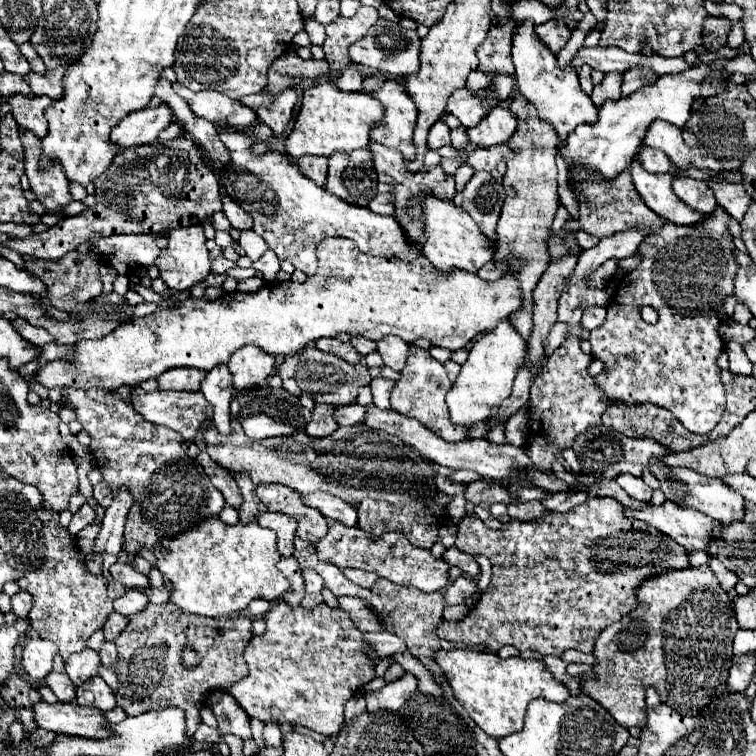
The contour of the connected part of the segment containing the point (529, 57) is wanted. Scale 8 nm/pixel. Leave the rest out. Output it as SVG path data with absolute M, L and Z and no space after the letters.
M530 20L518 22L512 44L512 60L516 66L518 90L536 106L538 116L554 126L560 140L566 140L570 130L574 130L578 124L594 124L594 120L598 120L598 108L592 104L590 96L584 94L584 90L580 88L576 70L556 66L556 56L536 36L534 24Z

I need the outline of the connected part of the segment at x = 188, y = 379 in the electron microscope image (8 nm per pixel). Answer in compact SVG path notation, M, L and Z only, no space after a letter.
M166 370L158 376L158 390L200 390L200 380L206 376L206 370Z

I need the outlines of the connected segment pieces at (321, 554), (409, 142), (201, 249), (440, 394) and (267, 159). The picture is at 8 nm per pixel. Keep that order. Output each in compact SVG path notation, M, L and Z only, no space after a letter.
M332 522L328 534L316 544L316 554L320 560L332 562L340 570L344 568L360 568L368 572L376 572L378 576L398 584L418 588L422 592L436 592L448 584L448 568L444 560L438 560L430 554L430 550L422 550L406 542L406 536L388 532L384 536L370 536L364 530L348 528L342 522Z
M386 80L382 88L372 92L384 106L384 120L370 132L370 138L378 144L400 150L404 160L416 158L416 146L412 132L416 126L418 110L410 94L396 80Z
M186 226L178 230L168 230L168 246L160 252L156 266L160 270L160 278L168 284L172 290L190 290L194 284L202 282L210 274L210 254L204 236L204 226Z
M412 344L410 352L408 352L406 366L400 372L400 380L396 382L396 386L392 390L390 404L392 404L392 408L396 412L400 412L404 416L416 418L418 422L422 422L428 430L432 430L434 434L438 434L446 442L460 442L460 440L468 438L470 428L466 428L466 426L454 426L450 422L448 406L444 402L448 390L450 390L450 380L448 380L448 374L444 370L444 366L438 360L434 360L428 350Z
M242 132L220 134L220 140L230 150L230 166L220 178L222 186L254 218L252 230L266 240L268 248L274 250L280 260L290 260L304 274L312 276L316 272L316 244L329 236L350 238L364 254L370 256L398 258L406 262L422 256L420 244L408 238L396 218L380 216L368 208L342 202L302 176L298 166L280 152L252 156L252 138Z

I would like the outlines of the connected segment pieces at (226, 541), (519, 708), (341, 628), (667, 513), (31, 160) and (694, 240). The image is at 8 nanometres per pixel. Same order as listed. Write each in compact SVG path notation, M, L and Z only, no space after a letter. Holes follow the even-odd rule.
M208 518L194 530L166 540L168 552L156 552L156 568L162 572L164 582L172 588L170 602L182 612L228 618L244 610L252 600L262 598L268 602L280 600L290 584L276 568L280 554L276 552L276 534L262 528L258 522L228 526L220 518Z
M472 648L438 650L434 654L446 682L450 684L454 698L464 706L470 718L492 738L504 738L520 732L524 726L526 706L534 698L546 698L550 702L564 702L570 692L554 680L542 660L522 660L518 656L502 660L492 652L478 652Z
M284 602L274 604L266 614L266 632L254 636L246 650L244 660L248 664L248 676L230 686L228 694L242 706L248 718L258 718L260 722L278 722L278 724L300 724L318 734L330 736L338 734L344 722L344 704L364 690L364 684L374 680L374 664L378 656L370 658L368 650L372 644L364 640L364 632L358 630L350 618L340 608L330 608L324 602L312 610L290 608Z
M666 500L658 508L648 506L646 510L640 512L626 508L626 516L644 520L646 524L674 538L678 544L686 546L686 550L708 550L710 542L724 528L718 520L690 508L680 508L670 500Z
M20 132L22 144L24 144L24 156L26 156L26 176L30 180L30 190L34 192L36 200L46 206L50 214L58 214L64 218L58 210L66 204L70 204L74 198L68 190L68 180L62 174L60 166L52 166L48 172L40 172L38 160L42 154L40 138L34 138L30 132Z
M716 206L714 212L706 216L700 226L674 226L666 222L658 234L650 234L638 246L640 264L624 276L616 288L610 304L606 306L606 322L590 332L592 356L604 362L604 370L596 376L598 388L606 394L610 402L626 402L626 406L636 404L656 404L670 410L690 432L708 434L720 420L724 412L724 386L720 382L720 368L716 364L718 356L724 352L724 340L718 332L722 324L720 306L722 300L734 294L734 274L738 272L738 262L734 262L734 242L728 230L730 216ZM642 306L652 306L658 312L658 322L648 324L640 316Z

